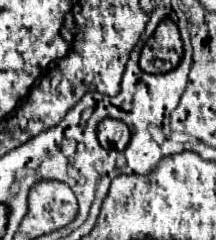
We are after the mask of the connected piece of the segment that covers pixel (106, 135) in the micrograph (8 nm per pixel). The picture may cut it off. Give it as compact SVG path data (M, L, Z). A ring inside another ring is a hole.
M104 119L98 125L98 141L104 149L122 151L130 141L130 129L118 119Z

